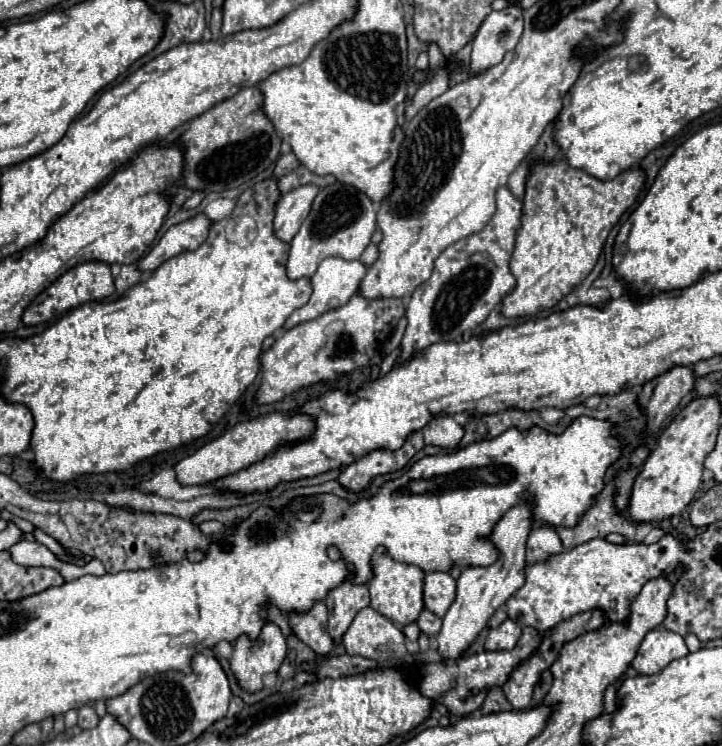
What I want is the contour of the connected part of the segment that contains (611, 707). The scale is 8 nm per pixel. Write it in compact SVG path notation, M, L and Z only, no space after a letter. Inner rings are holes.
M610 685L604 694L604 711L613 713L617 710L617 692L614 685Z

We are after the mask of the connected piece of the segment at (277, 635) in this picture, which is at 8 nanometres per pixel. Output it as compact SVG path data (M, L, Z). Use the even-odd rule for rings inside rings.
M267 622L257 640L239 636L233 648L231 670L245 692L259 692L263 676L277 672L287 654L285 638L273 622Z

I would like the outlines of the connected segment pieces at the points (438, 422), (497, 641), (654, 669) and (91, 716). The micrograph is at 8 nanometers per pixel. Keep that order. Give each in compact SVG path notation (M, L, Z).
M433 416L423 428L425 444L435 444L441 448L455 448L463 438L463 428L451 416Z
M505 620L501 626L491 628L487 634L485 650L513 650L521 636L521 626L513 620Z
M659 626L645 634L631 666L639 674L649 676L649 674L657 674L659 670L669 666L673 660L687 656L687 654L689 654L689 650L685 646L685 640L679 634L669 632Z
M83 706L83 708L79 710L79 728L83 728L83 730L95 728L97 722L99 722L99 716L95 714L93 706Z

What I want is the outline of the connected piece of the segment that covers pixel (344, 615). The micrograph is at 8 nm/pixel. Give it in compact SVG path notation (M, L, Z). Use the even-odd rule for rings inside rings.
M345 582L329 592L325 606L329 610L329 634L335 642L341 642L355 614L369 606L367 586L355 586Z

